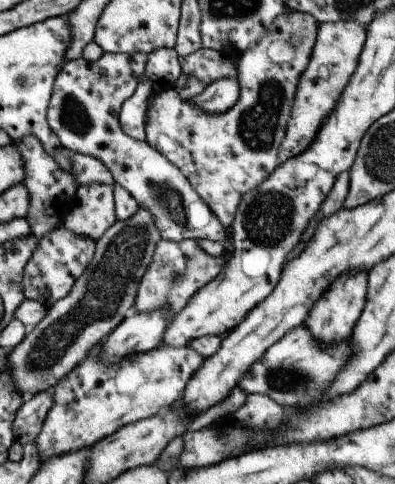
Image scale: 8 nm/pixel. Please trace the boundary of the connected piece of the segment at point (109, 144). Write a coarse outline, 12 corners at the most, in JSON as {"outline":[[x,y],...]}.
{"outline":[[147,55],[66,61],[46,123],[150,210],[162,240],[225,242],[178,168],[120,129]]}

